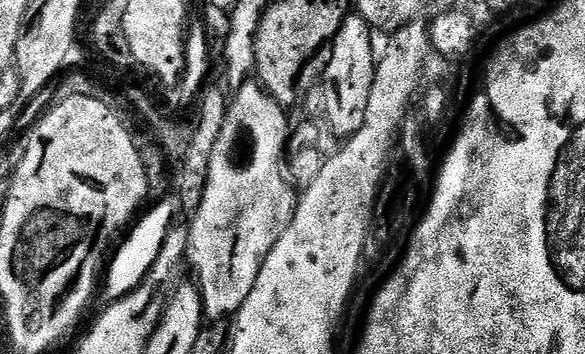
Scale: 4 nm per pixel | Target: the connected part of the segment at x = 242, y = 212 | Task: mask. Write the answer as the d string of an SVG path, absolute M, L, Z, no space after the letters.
M248 80L239 87L240 90L236 94L236 99L233 97L228 103L228 114L224 118L222 124L222 132L218 136L218 144L214 144L214 152L211 156L211 163L208 165L208 182L205 184L202 193L199 195L200 207L196 210L196 219L190 222L187 261L192 261L193 266L197 272L200 273L200 280L198 279L200 289L204 297L204 310L209 319L218 318L214 320L224 320L227 316L235 315L236 311L240 309L241 304L250 296L250 292L256 286L256 281L260 275L260 269L264 266L264 261L267 260L268 254L276 246L276 241L283 236L285 230L291 224L294 217L294 194L292 198L292 186L288 175L287 155L290 146L290 139L292 136L292 123L290 124L287 114L279 101L259 81Z

